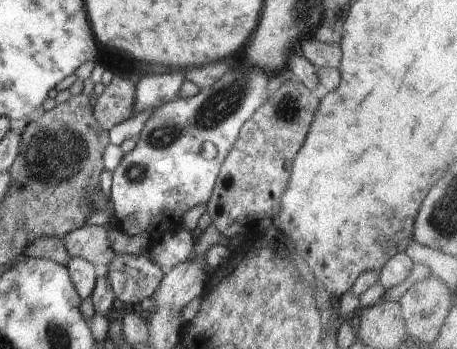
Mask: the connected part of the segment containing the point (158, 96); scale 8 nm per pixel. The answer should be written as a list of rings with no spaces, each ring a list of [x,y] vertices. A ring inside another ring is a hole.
[[[180,72],[142,77],[136,85],[135,113],[161,107],[176,99],[184,81],[184,73]]]

